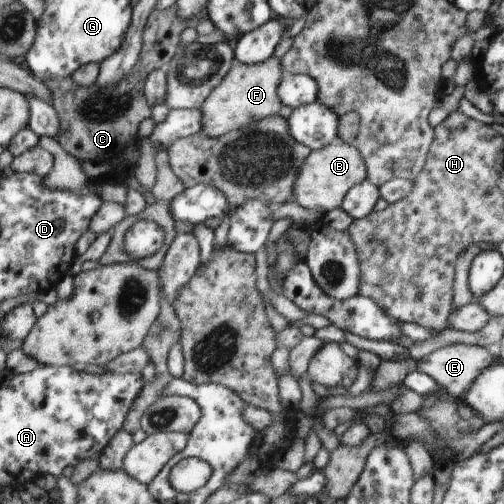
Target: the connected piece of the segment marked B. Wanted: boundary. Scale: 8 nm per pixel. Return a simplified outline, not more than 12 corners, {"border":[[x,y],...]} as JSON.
{"border":[[355,145],[312,150],[292,189],[303,208],[340,208],[366,179]]}

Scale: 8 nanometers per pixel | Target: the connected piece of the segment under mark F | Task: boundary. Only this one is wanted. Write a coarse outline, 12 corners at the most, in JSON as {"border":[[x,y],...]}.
{"border":[[278,57],[238,62],[201,106],[221,137],[282,108]]}

